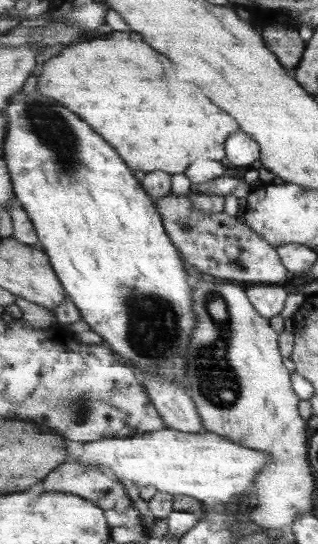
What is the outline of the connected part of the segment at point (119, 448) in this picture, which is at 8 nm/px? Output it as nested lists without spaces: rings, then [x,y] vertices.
[[[165,427],[131,438],[97,439],[82,443],[82,449],[78,462],[110,470],[121,483],[133,482],[139,489],[155,487],[158,492],[174,496],[192,496],[207,505],[225,503],[231,512],[236,510],[231,500],[254,486],[256,476],[268,465],[268,454],[207,430],[193,434]]]

